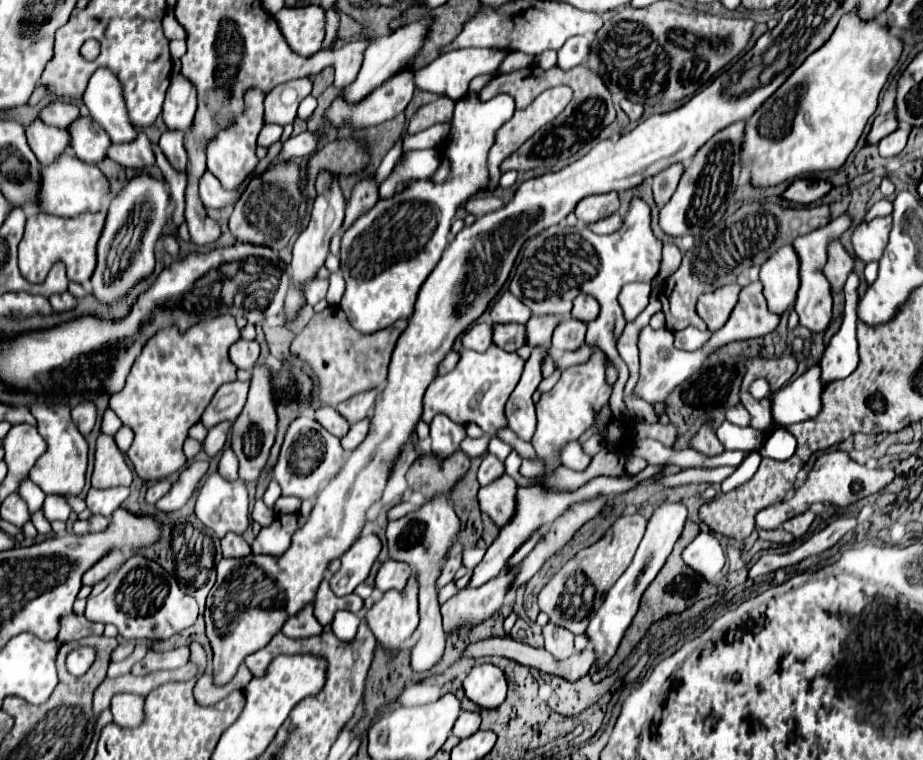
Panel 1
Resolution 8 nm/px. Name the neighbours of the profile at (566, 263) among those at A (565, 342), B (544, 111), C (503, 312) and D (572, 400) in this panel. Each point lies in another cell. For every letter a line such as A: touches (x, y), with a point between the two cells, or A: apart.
A: touches (585, 332)
B: apart
C: touches (521, 301)
D: touches (602, 351)

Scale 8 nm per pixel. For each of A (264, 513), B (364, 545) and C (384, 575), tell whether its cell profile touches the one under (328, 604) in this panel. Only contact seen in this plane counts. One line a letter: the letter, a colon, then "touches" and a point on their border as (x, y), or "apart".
A: apart
B: touches (333, 591)
C: apart

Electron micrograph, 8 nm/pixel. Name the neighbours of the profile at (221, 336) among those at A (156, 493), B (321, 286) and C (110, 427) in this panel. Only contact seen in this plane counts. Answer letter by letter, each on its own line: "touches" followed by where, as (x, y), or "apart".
A: touches (157, 480)
B: apart
C: touches (116, 415)

